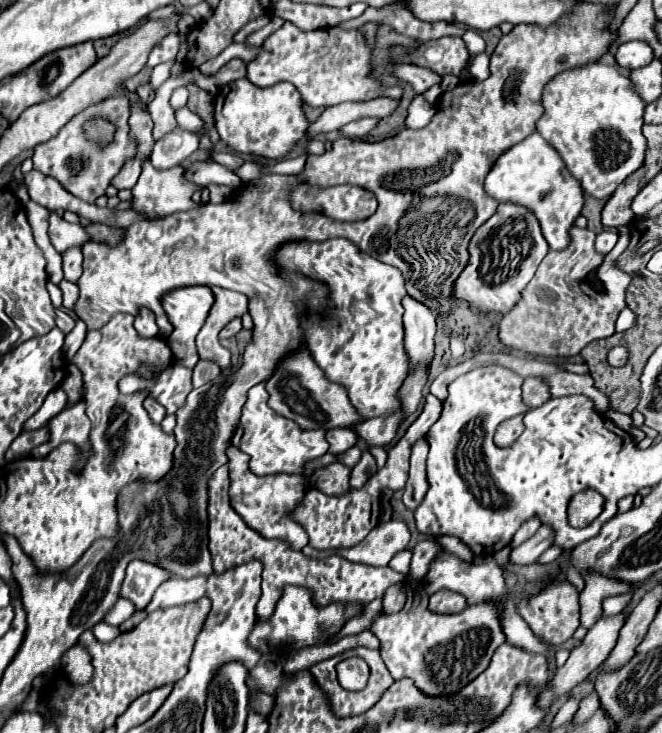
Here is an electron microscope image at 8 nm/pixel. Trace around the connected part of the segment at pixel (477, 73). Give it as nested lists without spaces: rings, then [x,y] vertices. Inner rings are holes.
[[[481,54],[477,56],[477,60],[471,62],[471,74],[475,82],[483,82],[489,78],[489,56],[487,54]]]

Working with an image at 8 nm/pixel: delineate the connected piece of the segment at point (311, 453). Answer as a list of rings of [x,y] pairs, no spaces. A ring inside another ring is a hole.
[[[257,384],[249,390],[249,404],[243,406],[239,426],[231,438],[231,444],[249,454],[249,470],[257,476],[265,474],[305,474],[305,464],[321,458],[327,452],[325,430],[301,430],[293,420],[279,416],[269,404],[265,384]]]

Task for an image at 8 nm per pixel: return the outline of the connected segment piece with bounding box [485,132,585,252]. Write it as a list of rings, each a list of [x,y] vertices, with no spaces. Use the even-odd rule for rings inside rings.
[[[539,132],[525,138],[523,144],[517,144],[503,156],[499,156],[485,180],[485,190],[499,202],[515,202],[531,208],[543,228],[543,236],[549,242],[549,248],[557,252],[569,246],[569,230],[573,228],[585,204],[579,180],[573,174],[569,174],[559,152],[547,140],[543,140]]]

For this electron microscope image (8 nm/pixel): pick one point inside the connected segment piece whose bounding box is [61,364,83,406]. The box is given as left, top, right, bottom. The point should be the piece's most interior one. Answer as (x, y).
(72, 384)

